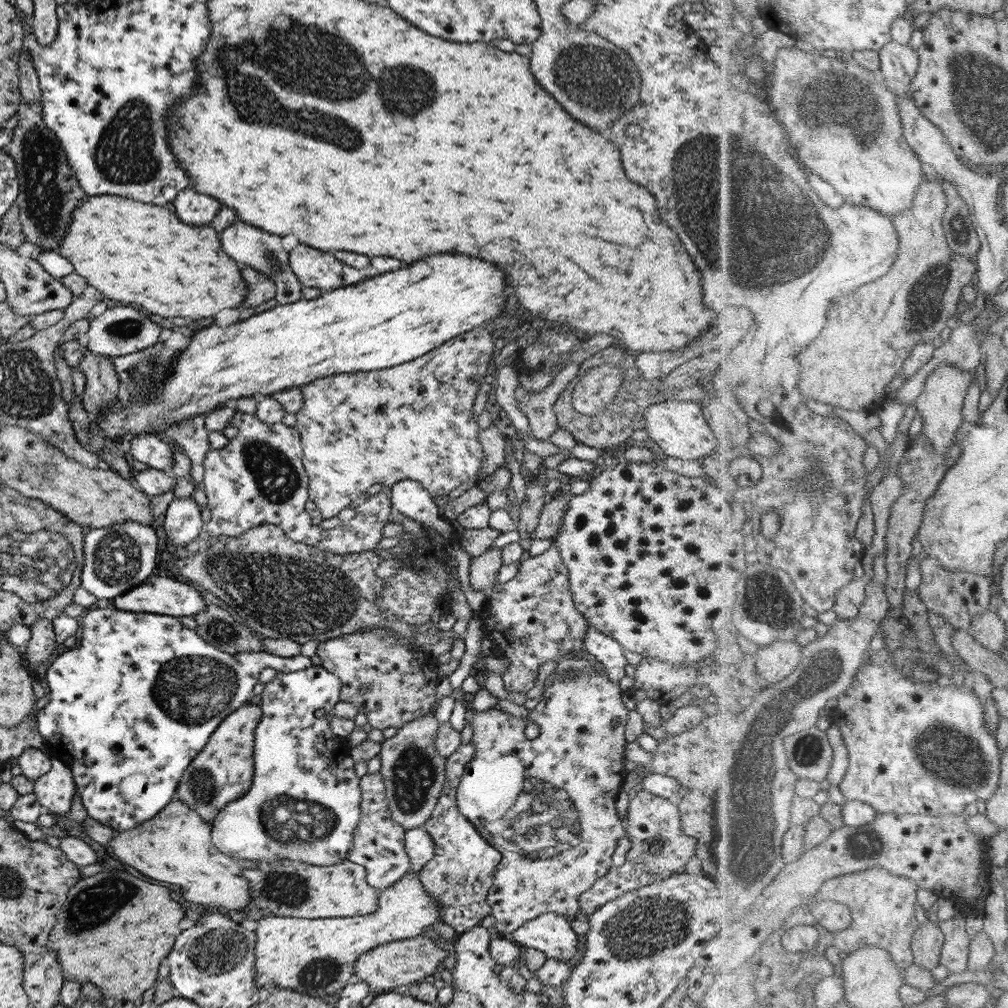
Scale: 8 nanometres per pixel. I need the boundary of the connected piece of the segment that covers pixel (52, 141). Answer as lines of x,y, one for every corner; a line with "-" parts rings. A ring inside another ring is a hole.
21,98
14,116
17,125
11,130
11,141
4,148
15,163
17,180
20,184
15,201
22,233
25,240
37,248
57,253
59,240
63,238
69,224
69,212
85,198
86,194
71,172
59,141
43,123
40,99
26,104

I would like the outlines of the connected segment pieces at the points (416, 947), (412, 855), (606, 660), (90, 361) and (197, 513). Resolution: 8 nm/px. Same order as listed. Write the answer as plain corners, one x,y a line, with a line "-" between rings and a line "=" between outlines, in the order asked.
423,934
412,938
397,940
379,945
356,958
352,966
352,981
365,981
370,992
386,992
403,990
411,983
431,980
440,970
441,961
448,956
439,948
431,934
=
421,827
407,830
403,834
403,849
409,860
409,869
403,876
421,871
427,861
431,861
433,846
429,840
429,834
423,832
=
587,624
586,633
583,635
582,648
587,654
594,656
604,666
611,683
617,683
623,678
623,667
626,665
623,657
624,649
615,640
601,634
594,626
=
85,348
78,367
85,377
81,406
87,412
100,414
104,408
117,403
118,376
111,357
93,355
=
192,495
182,499
173,499
167,506
162,528
166,535
161,542
169,542
173,546
183,546
201,532
205,521
205,512
197,507

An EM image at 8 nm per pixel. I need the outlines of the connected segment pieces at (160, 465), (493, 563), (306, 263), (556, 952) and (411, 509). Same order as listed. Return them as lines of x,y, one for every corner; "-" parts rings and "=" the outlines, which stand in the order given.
140,434
132,438
126,445
125,452
130,460
136,460
147,466
147,469
169,472
173,464
173,450
166,443
161,442
155,435
=
490,547
470,559
468,568
468,584
489,598
492,588
496,585
497,570
501,568
500,548
=
298,243
288,252
288,263
302,287
321,289
323,293
333,289
361,282
361,272
337,260
330,252
320,251
=
544,912
511,932
515,944
540,951
546,958
571,960
577,954
577,936
569,927
570,919
=
403,479
390,487
390,503
395,512
436,530
444,538
460,539
466,530
459,523
444,518
442,509
433,503
432,496
418,482

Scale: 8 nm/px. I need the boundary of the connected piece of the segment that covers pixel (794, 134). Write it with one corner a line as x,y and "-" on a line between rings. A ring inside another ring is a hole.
795,45
778,52
772,70
773,83
766,96
777,109
777,116
785,123
797,155
804,163
807,162
805,168
811,166
811,170
819,170
823,178
841,190
849,203
871,206
885,214
899,214
914,205
917,189
926,181
928,171
906,142
897,94
887,86
879,72
875,73
873,68
868,70
867,66
860,66
854,60
841,62
839,55
826,58
821,52
817,54
817,50
809,54

